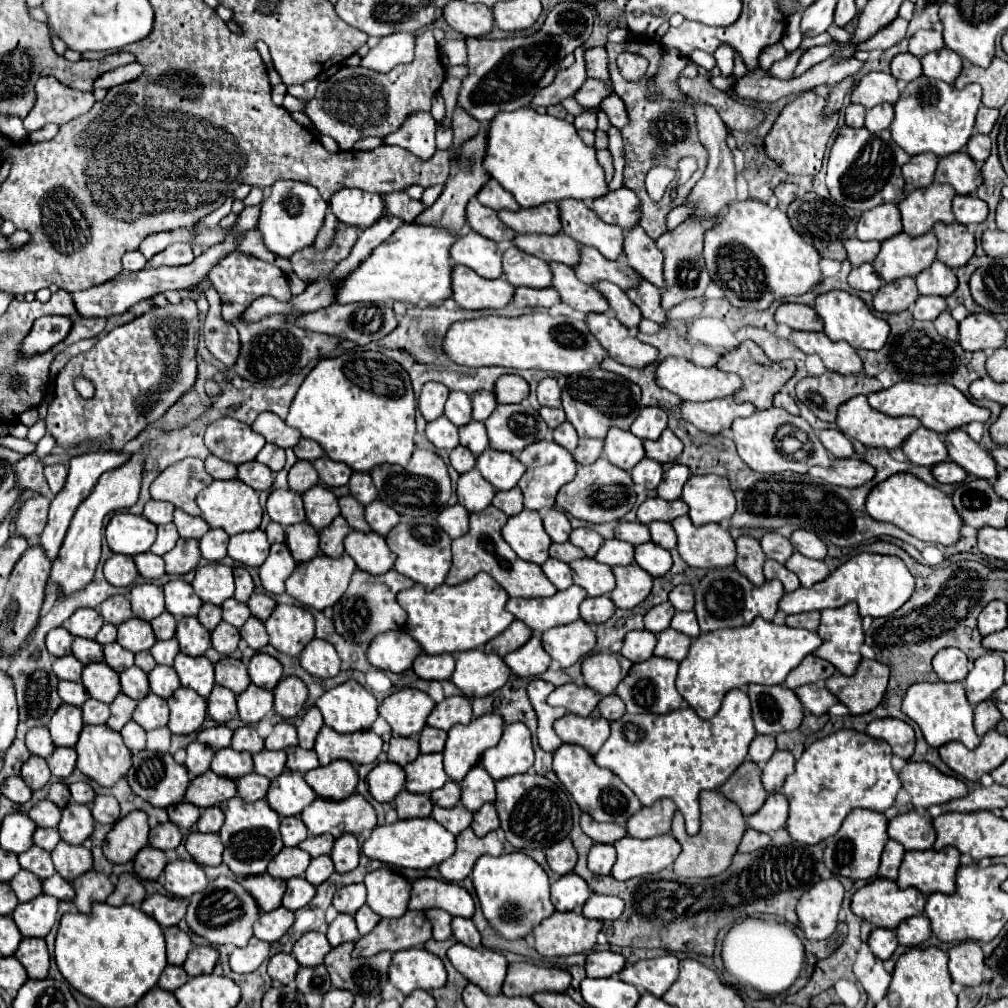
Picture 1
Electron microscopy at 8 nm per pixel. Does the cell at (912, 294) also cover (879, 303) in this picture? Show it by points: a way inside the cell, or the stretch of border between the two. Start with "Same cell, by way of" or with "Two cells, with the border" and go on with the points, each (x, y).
Same cell, by way of (905, 302)

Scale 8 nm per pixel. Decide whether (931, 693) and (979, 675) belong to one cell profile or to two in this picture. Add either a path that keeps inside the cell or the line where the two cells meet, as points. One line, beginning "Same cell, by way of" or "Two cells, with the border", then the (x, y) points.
Two cells, with the border (963, 682), (963, 685), (965, 686), (966, 698), (973, 707)

